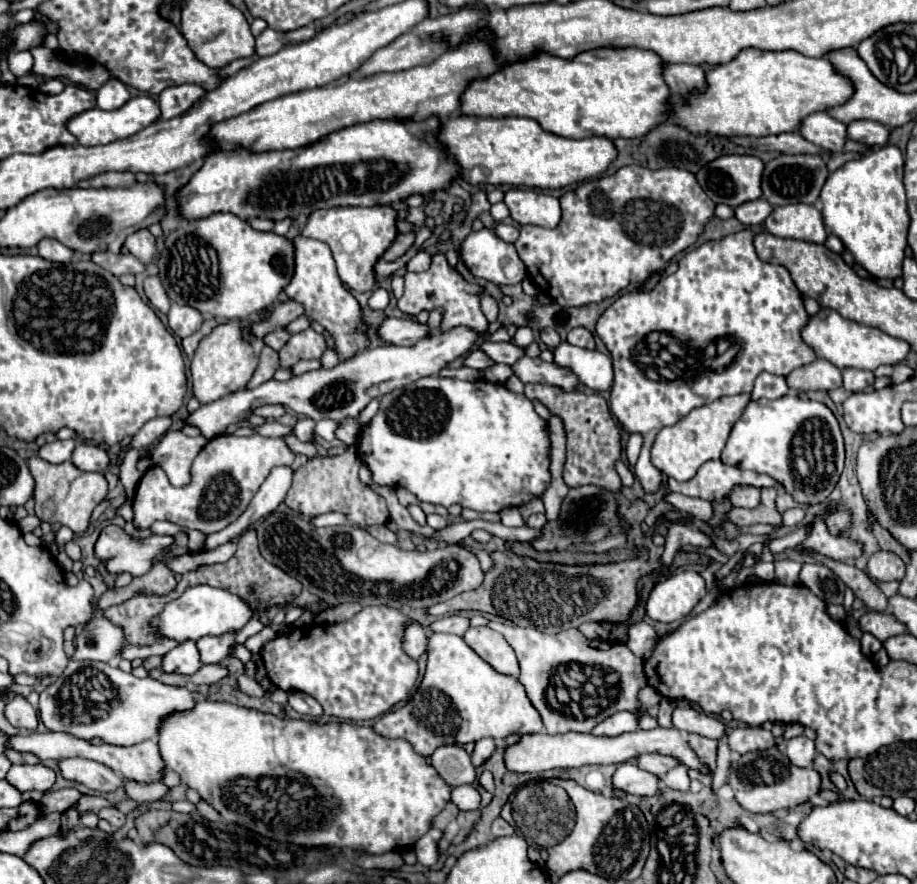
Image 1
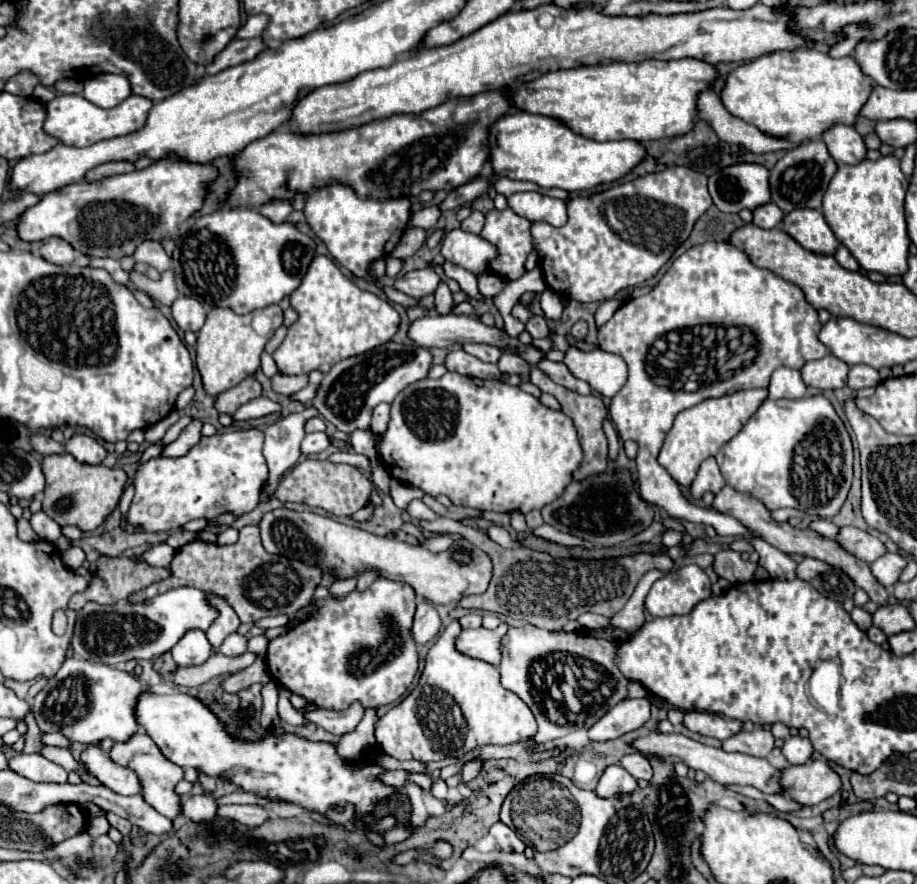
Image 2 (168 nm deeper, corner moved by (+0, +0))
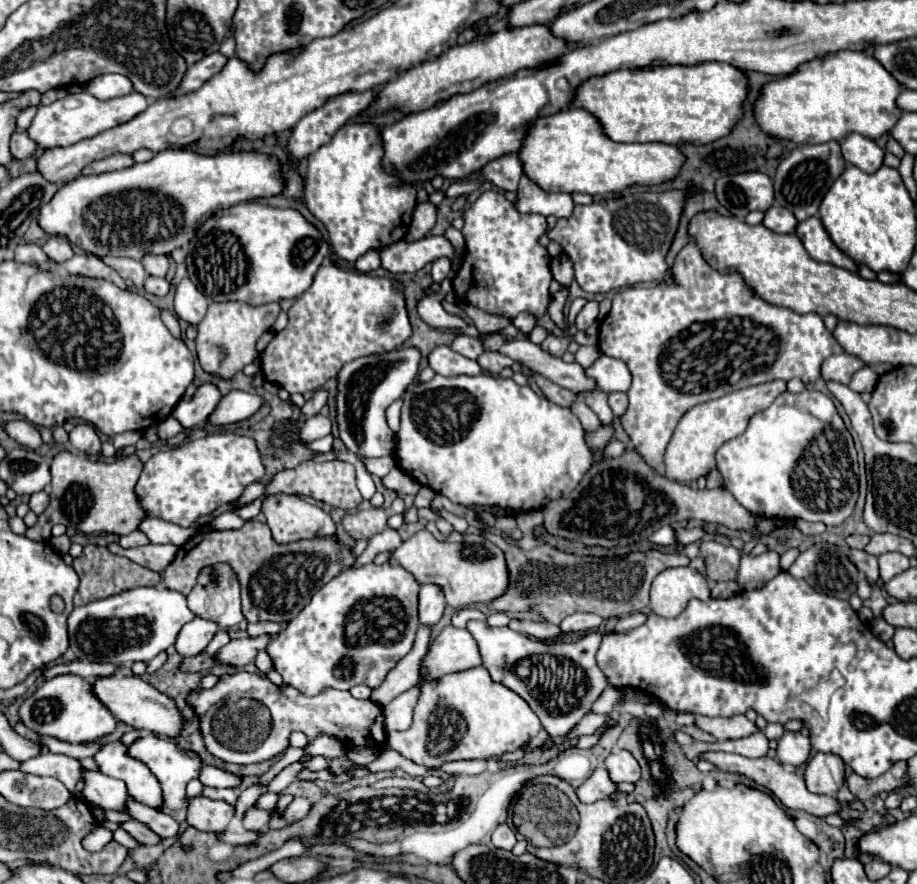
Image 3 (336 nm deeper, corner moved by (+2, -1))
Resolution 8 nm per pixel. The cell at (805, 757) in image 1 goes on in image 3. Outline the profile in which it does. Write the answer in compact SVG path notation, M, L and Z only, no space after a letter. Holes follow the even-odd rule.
M784 731L784 735L778 739L778 761L788 763L794 767L800 767L810 757L810 739L802 733Z

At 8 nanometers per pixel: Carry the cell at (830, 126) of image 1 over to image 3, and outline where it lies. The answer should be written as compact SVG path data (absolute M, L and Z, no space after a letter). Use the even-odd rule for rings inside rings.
M852 133L840 143L840 147L844 159L862 169L864 173L876 173L882 167L884 149L878 147L878 143L868 137Z

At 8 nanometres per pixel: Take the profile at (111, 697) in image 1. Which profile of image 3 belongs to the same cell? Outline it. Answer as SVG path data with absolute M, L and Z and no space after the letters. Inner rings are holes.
M60 675L46 681L30 697L24 699L18 711L22 723L38 735L56 737L68 743L92 743L116 729L112 713L92 695L92 683L76 675Z

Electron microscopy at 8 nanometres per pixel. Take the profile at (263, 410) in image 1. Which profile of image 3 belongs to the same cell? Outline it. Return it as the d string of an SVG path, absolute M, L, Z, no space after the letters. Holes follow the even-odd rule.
M230 391L220 399L212 415L206 419L208 425L228 425L228 423L238 423L242 419L248 419L262 407L264 399L254 393L246 391Z

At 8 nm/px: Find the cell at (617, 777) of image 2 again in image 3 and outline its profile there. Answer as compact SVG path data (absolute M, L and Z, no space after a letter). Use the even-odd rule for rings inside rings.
M598 767L578 789L576 795L582 803L594 803L598 799L608 799L612 793L616 793L616 785L608 779L608 771L604 767Z

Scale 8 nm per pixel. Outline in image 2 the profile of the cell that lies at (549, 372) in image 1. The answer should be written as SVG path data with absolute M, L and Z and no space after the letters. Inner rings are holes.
M510 352L502 354L502 358L498 360L498 368L504 374L520 374L520 376L530 374L530 370L532 370L532 366L524 358L520 358L516 354L510 354Z

